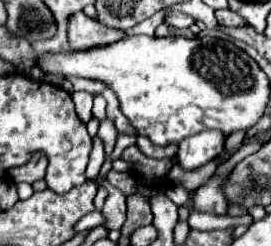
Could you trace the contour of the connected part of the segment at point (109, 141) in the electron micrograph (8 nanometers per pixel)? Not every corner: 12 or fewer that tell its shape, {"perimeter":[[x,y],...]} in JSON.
{"perimeter":[[103,119],[97,137],[111,155],[117,139],[113,121]]}

